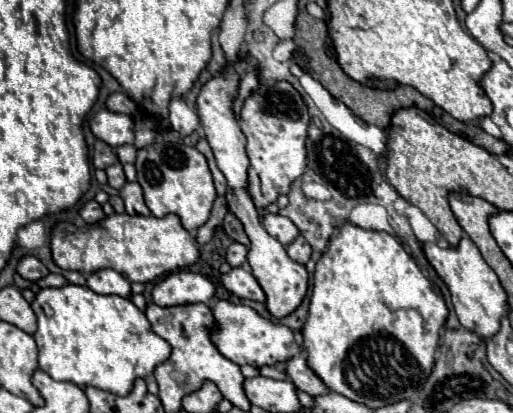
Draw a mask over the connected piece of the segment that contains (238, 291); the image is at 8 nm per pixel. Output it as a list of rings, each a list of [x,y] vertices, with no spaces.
[[[232,268],[230,272],[222,274],[222,284],[228,292],[236,294],[238,298],[264,302],[264,292],[262,292],[260,284],[246,268]]]

